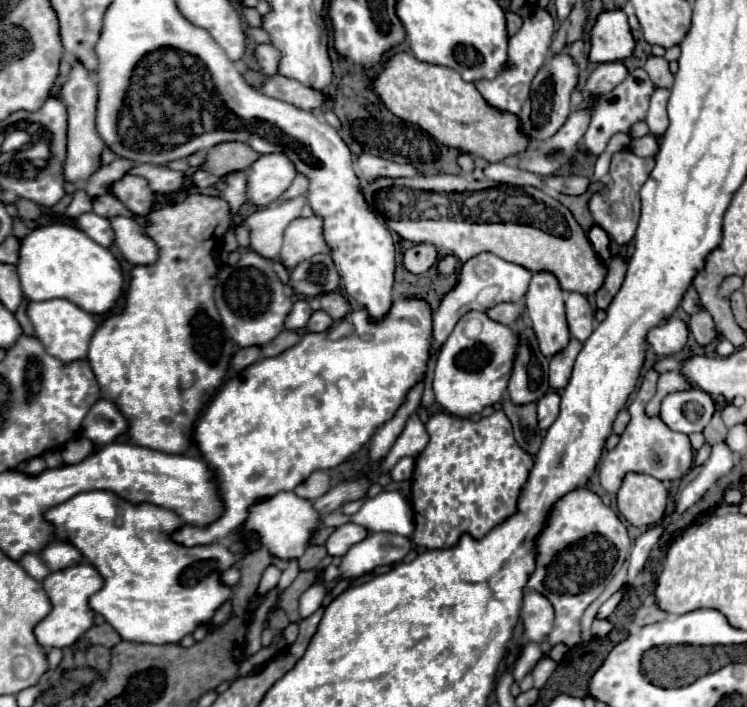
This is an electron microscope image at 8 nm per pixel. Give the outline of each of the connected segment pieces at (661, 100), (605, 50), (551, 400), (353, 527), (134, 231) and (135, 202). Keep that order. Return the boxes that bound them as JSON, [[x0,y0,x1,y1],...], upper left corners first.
[[645,88,669,136],[589,10,635,64],[537,392,559,430],[327,522,369,556],[111,216,157,266],[111,174,157,216]]

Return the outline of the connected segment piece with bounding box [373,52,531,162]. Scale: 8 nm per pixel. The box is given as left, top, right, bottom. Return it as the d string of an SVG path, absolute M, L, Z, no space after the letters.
M401 52L393 56L375 78L373 90L395 116L417 124L441 144L453 146L473 158L503 162L525 152L531 142L523 134L517 114L489 106L475 84L465 82L457 70L421 62L413 54Z

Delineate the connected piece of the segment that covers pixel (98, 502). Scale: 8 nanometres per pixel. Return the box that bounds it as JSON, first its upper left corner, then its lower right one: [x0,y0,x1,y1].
[45,492,237,646]

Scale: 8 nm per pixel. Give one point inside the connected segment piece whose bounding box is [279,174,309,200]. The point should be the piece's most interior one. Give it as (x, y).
(300, 184)

